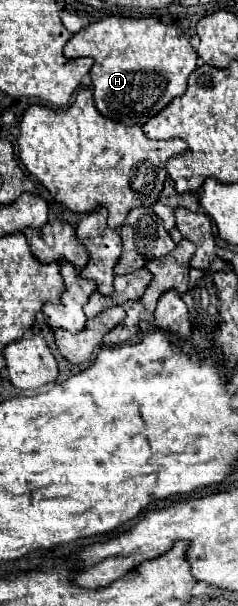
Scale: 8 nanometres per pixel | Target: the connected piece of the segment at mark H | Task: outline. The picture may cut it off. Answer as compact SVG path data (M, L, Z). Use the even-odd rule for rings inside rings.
M107 17L75 33L63 51L65 57L91 57L95 63L91 67L93 97L95 107L103 117L119 121L123 125L145 125L153 115L157 115L167 103L183 95L187 89L187 77L197 67L197 53L189 39L175 25L165 25L153 19L129 19L129 17Z

